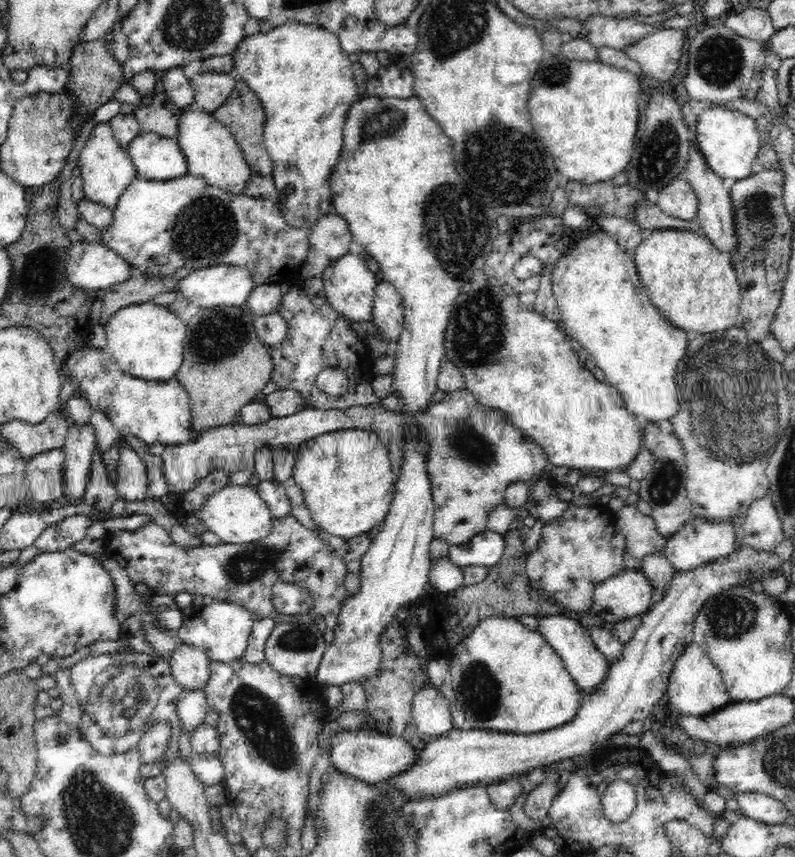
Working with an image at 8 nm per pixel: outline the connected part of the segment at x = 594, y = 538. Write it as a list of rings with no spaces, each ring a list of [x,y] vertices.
[[[570,500],[561,515],[548,522],[542,529],[538,548],[527,556],[525,569],[528,578],[555,599],[560,606],[576,612],[588,610],[597,583],[620,574],[624,570],[625,537],[616,529],[615,513],[604,504],[578,506]]]

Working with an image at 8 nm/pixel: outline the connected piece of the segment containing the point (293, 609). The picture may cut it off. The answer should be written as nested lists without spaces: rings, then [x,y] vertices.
[[[280,582],[274,586],[272,602],[274,602],[275,611],[282,616],[304,614],[310,612],[313,607],[309,593],[289,582]]]

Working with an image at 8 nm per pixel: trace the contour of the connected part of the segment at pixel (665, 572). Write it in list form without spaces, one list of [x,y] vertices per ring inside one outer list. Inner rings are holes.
[[[652,553],[644,558],[641,570],[646,575],[653,592],[649,602],[649,608],[652,608],[670,590],[670,584],[674,578],[673,568],[663,553]]]

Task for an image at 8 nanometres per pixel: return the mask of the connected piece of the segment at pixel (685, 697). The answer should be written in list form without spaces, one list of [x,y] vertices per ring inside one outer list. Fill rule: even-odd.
[[[694,642],[684,647],[670,671],[669,683],[666,687],[666,700],[670,707],[676,708],[681,714],[705,716],[716,713],[730,702],[729,692],[721,675],[721,670],[708,658],[704,649]]]

